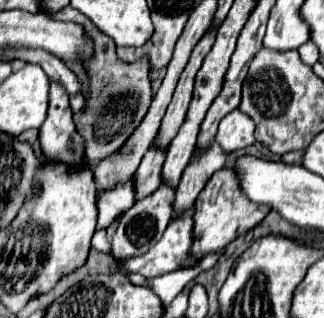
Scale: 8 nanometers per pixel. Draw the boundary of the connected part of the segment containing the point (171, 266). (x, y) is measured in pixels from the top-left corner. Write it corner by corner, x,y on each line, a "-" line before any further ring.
193,211
183,213
183,217
173,217
173,221
165,229
161,241
153,249
149,249
141,257
123,261
123,265
129,271
141,273
145,277
157,277
157,275
165,275
169,271
181,269
181,267
195,265
195,259
189,253
191,229
193,229
191,213

